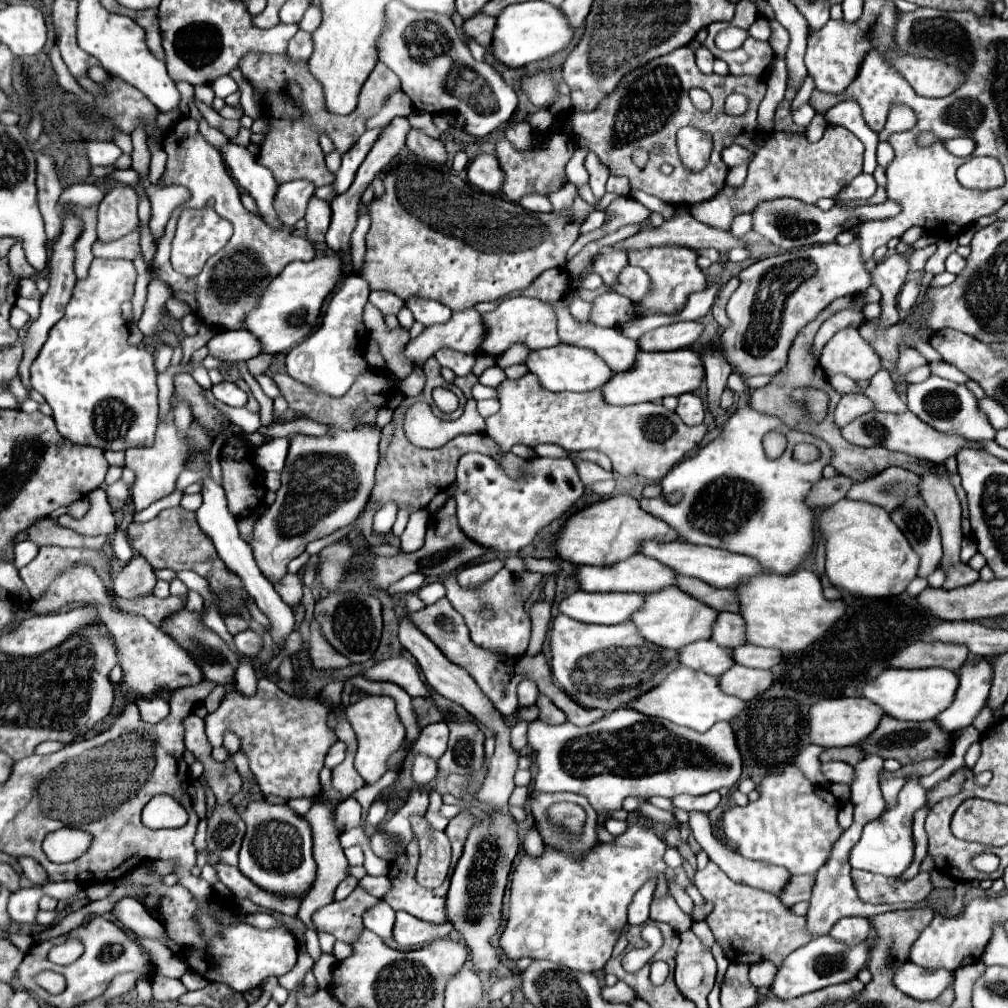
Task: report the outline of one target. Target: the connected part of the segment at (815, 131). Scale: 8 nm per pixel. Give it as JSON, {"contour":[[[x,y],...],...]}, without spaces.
{"contour":[[[816,115],[816,117],[812,119],[812,123],[808,125],[808,129],[806,129],[806,139],[808,139],[810,143],[819,141],[824,135],[824,129],[826,129],[824,117],[822,117],[822,115]]]}

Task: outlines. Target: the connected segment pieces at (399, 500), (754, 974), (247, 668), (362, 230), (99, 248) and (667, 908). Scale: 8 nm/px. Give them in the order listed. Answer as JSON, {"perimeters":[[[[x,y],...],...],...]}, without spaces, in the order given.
{"perimeters":[[[[430,357],[426,363],[424,363],[424,373],[426,373],[426,387],[424,391],[418,395],[418,397],[404,397],[402,403],[394,409],[394,417],[392,417],[392,439],[386,447],[386,453],[384,453],[384,459],[382,463],[376,467],[376,485],[370,493],[370,503],[376,503],[376,507],[380,509],[382,505],[386,503],[396,503],[398,509],[410,505],[412,513],[414,511],[420,511],[420,509],[426,509],[428,503],[434,499],[436,493],[448,489],[452,483],[454,483],[454,471],[456,471],[456,463],[458,459],[464,455],[464,453],[470,453],[470,451],[478,451],[478,453],[486,453],[494,459],[502,459],[502,463],[508,467],[510,465],[510,455],[500,455],[496,443],[486,435],[486,433],[476,433],[476,435],[458,435],[454,437],[452,441],[448,441],[444,447],[440,449],[420,449],[420,447],[414,447],[408,439],[398,439],[398,419],[404,415],[406,407],[412,405],[414,401],[432,401],[432,389],[436,387],[444,387],[444,389],[450,389],[452,393],[456,393],[460,397],[460,405],[454,413],[442,413],[436,409],[436,415],[442,417],[442,419],[458,419],[462,415],[462,409],[464,409],[464,393],[454,385],[454,383],[446,383],[444,377],[440,375],[440,363],[436,361],[436,357]]],[[[770,961],[754,963],[754,965],[750,965],[749,970],[749,980],[756,987],[769,988],[776,975],[776,967]]],[[[242,659],[240,665],[238,665],[238,669],[236,669],[236,687],[238,687],[242,693],[252,695],[252,693],[256,691],[256,681],[258,681],[256,671],[252,669],[252,665],[250,665],[248,661]]],[[[362,215],[352,233],[352,269],[354,269],[354,273],[360,273],[362,263],[364,263],[364,235],[368,231],[368,225],[370,225],[370,217]]],[[[138,229],[132,231],[130,235],[116,239],[116,241],[96,241],[92,247],[94,257],[114,257],[114,259],[134,259],[140,255],[140,233]]],[[[668,887],[668,893],[664,897],[654,897],[652,899],[652,905],[650,905],[650,919],[652,921],[664,921],[664,923],[670,923],[674,927],[674,931],[682,933],[682,931],[688,931],[692,921],[688,915],[684,915],[680,911],[680,907],[674,903],[674,897],[670,893],[670,887]]]]}

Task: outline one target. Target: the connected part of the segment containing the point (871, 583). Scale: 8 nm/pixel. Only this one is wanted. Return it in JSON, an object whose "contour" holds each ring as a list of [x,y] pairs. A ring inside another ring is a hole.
{"contour":[[[840,499],[818,515],[818,529],[826,547],[828,581],[840,591],[856,597],[892,597],[904,593],[916,577],[918,555],[882,507]]]}

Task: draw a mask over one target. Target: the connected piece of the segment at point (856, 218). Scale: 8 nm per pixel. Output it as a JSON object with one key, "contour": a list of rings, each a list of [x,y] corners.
{"contour":[[[772,199],[766,203],[758,203],[752,211],[752,231],[758,235],[766,237],[770,243],[774,243],[780,249],[794,249],[794,247],[808,247],[816,243],[832,243],[838,233],[850,231],[852,227],[858,227],[866,221],[878,221],[878,219],[890,219],[898,215],[902,207],[894,203],[892,199],[880,203],[880,205],[858,205],[858,207],[844,207],[844,205],[834,205],[828,211],[818,209],[816,205],[806,205],[798,199]]]}

